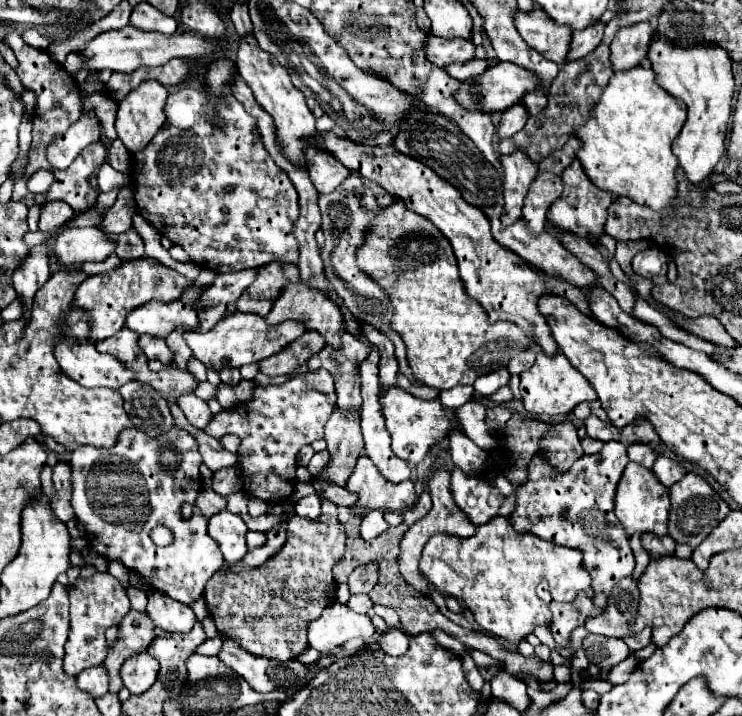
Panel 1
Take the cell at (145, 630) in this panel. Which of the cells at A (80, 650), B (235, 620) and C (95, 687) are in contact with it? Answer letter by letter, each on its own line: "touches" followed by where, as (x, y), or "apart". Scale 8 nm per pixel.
A: touches (124, 615)
B: apart
C: touches (107, 676)

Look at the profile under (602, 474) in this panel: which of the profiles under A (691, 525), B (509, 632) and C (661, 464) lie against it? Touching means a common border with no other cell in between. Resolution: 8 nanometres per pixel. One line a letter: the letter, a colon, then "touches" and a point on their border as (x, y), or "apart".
A: apart
B: touches (531, 533)
C: apart

